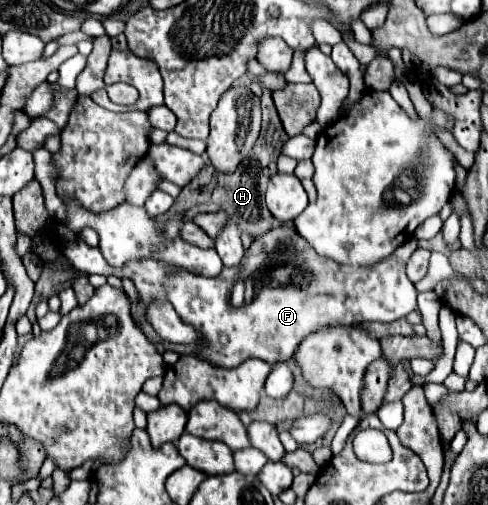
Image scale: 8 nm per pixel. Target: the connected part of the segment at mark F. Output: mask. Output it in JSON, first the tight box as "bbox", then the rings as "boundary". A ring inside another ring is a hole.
{"bbox":[61,225,417,367],"boundary":[[[281,225],[281,227],[277,227],[277,229],[273,229],[273,231],[269,231],[269,233],[265,233],[261,239],[255,239],[253,243],[251,243],[251,247],[245,251],[245,255],[243,255],[243,259],[241,259],[241,263],[239,263],[239,267],[225,267],[217,277],[201,277],[201,275],[195,275],[195,273],[187,273],[185,269],[175,269],[175,267],[171,267],[171,265],[167,265],[167,263],[163,263],[163,261],[155,261],[155,259],[141,259],[141,261],[131,261],[131,263],[125,263],[123,267],[119,267],[119,269],[115,269],[113,271],[113,267],[103,259],[103,255],[101,255],[101,251],[99,251],[99,247],[89,247],[87,243],[83,243],[81,239],[79,241],[75,241],[75,243],[63,243],[63,247],[61,247],[61,251],[63,251],[63,255],[71,261],[71,265],[75,265],[75,269],[77,271],[81,271],[81,273],[101,273],[101,275],[119,275],[119,277],[129,277],[129,279],[133,279],[135,281],[135,285],[137,285],[137,289],[139,289],[139,300],[136,303],[131,303],[131,315],[137,326],[143,326],[145,329],[145,335],[151,341],[153,335],[155,335],[155,331],[153,331],[153,327],[149,325],[149,323],[143,323],[143,320],[146,321],[146,311],[147,305],[149,305],[149,301],[153,301],[153,299],[167,299],[167,301],[171,301],[173,303],[173,307],[175,307],[175,311],[179,313],[179,317],[183,319],[183,321],[187,321],[187,323],[191,323],[195,329],[199,329],[205,337],[207,337],[207,341],[209,341],[209,345],[205,345],[205,347],[197,347],[197,345],[178,345],[171,344],[168,342],[163,342],[163,346],[166,350],[172,350],[177,352],[178,354],[194,354],[199,355],[201,359],[205,359],[205,361],[209,361],[211,365],[215,365],[215,367],[237,367],[237,365],[241,365],[243,361],[247,361],[247,359],[251,359],[251,357],[255,357],[255,359],[263,359],[265,363],[271,363],[271,365],[275,365],[275,363],[279,363],[279,361],[289,361],[291,359],[291,355],[293,355],[293,351],[295,351],[295,347],[309,335],[309,333],[313,333],[317,327],[323,327],[323,325],[329,325],[329,323],[343,323],[343,325],[355,325],[355,323],[367,323],[367,321],[381,321],[381,323],[391,323],[391,321],[395,321],[395,319],[401,319],[401,317],[407,317],[411,311],[415,311],[417,309],[417,291],[415,291],[415,287],[413,287],[413,283],[407,279],[407,275],[405,275],[405,265],[407,265],[407,261],[409,261],[409,257],[411,257],[411,253],[417,249],[417,241],[409,241],[409,243],[405,243],[405,245],[401,245],[401,247],[397,247],[395,251],[393,251],[393,255],[391,257],[387,257],[383,263],[377,263],[377,265],[373,265],[373,267],[349,267],[349,265],[341,265],[341,263],[335,263],[333,259],[327,259],[327,257],[321,257],[321,255],[317,255],[315,251],[313,251],[313,247],[303,239],[303,237],[299,237],[299,233],[293,229],[293,227],[289,227],[289,225]],[[269,233],[281,233],[281,249],[285,249],[285,247],[293,247],[301,257],[303,257],[303,269],[305,269],[305,283],[303,283],[303,289],[301,287],[295,287],[295,285],[285,285],[285,287],[269,287],[269,285],[263,285],[263,289],[261,289],[261,293],[249,303],[249,305],[241,305],[241,307],[233,307],[231,305],[231,289],[233,289],[233,283],[237,281],[237,279],[247,279],[249,275],[253,275],[255,271],[257,271],[257,267],[255,267],[255,263],[267,263],[269,261],[269,253],[267,253],[267,249],[269,249],[269,243],[271,245],[275,245],[275,241],[269,241]]]}

